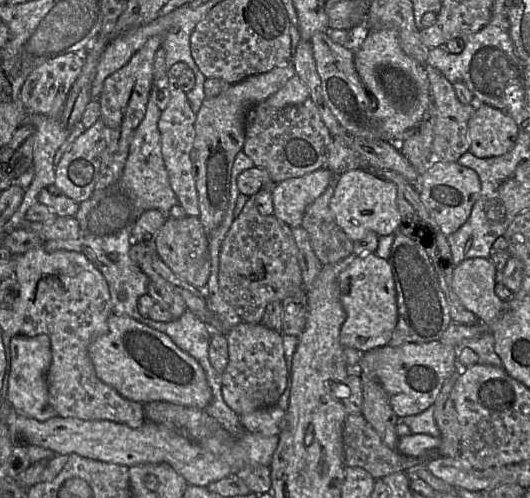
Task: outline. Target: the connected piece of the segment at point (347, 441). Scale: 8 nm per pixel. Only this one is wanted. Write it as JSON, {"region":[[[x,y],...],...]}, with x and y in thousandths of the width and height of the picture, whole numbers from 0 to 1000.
{"region":[[[683,829],[657,831],[653,837],[649,851],[649,908],[653,936],[681,938],[708,964],[721,962],[740,950],[766,948],[775,938],[804,934],[804,928],[808,928],[802,920],[760,914],[751,904],[736,902]]]}

